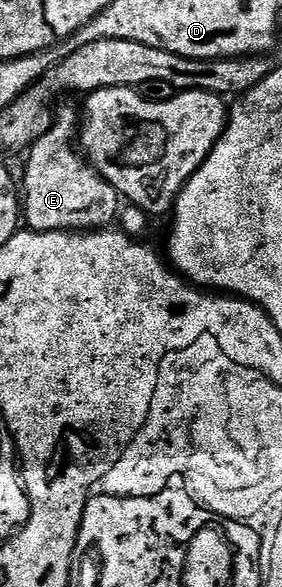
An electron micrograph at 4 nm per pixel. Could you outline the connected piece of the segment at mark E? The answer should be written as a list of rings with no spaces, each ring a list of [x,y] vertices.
[[[64,106],[55,111],[54,121],[27,151],[24,182],[22,178],[22,218],[27,229],[83,232],[103,230],[111,227],[115,218],[117,221],[122,210],[120,193],[94,169],[91,162],[81,157],[74,145],[77,138],[77,107],[75,110],[72,106]]]

